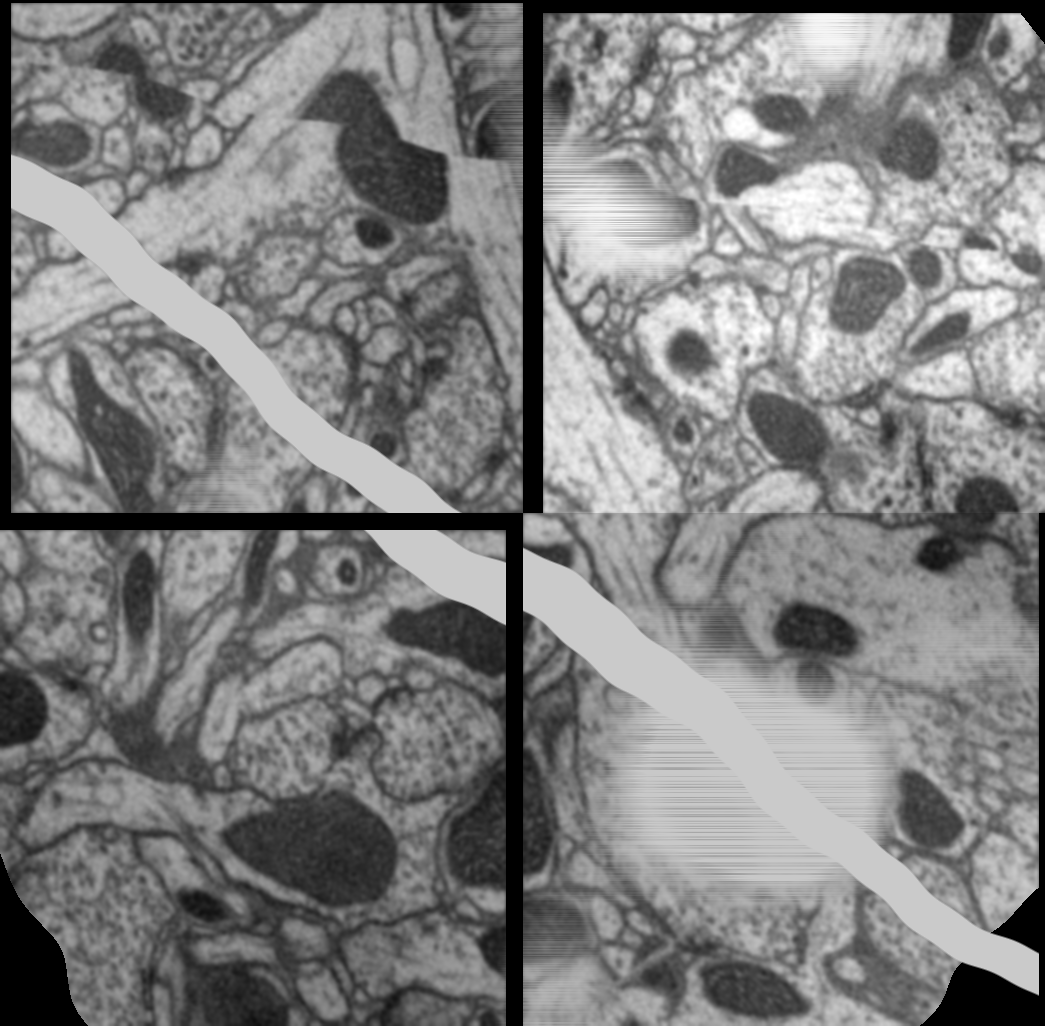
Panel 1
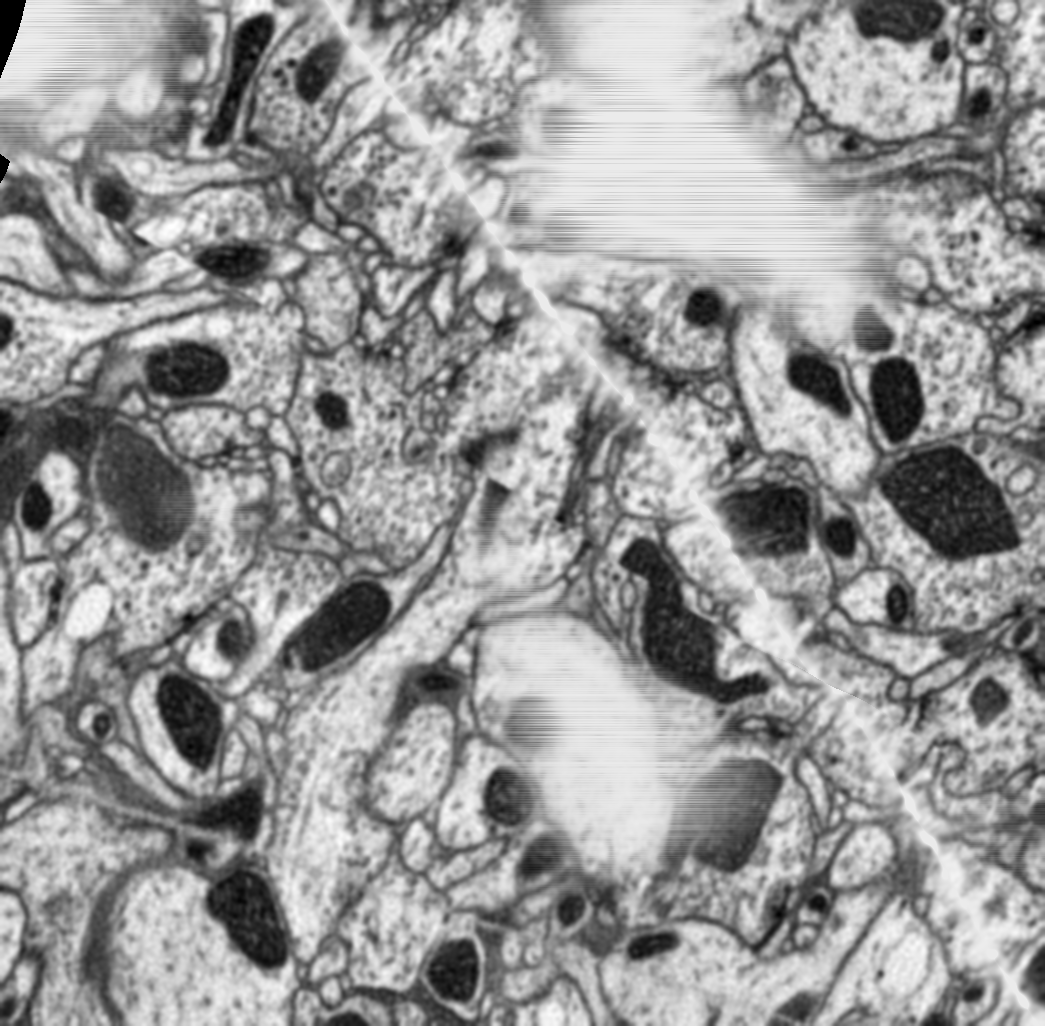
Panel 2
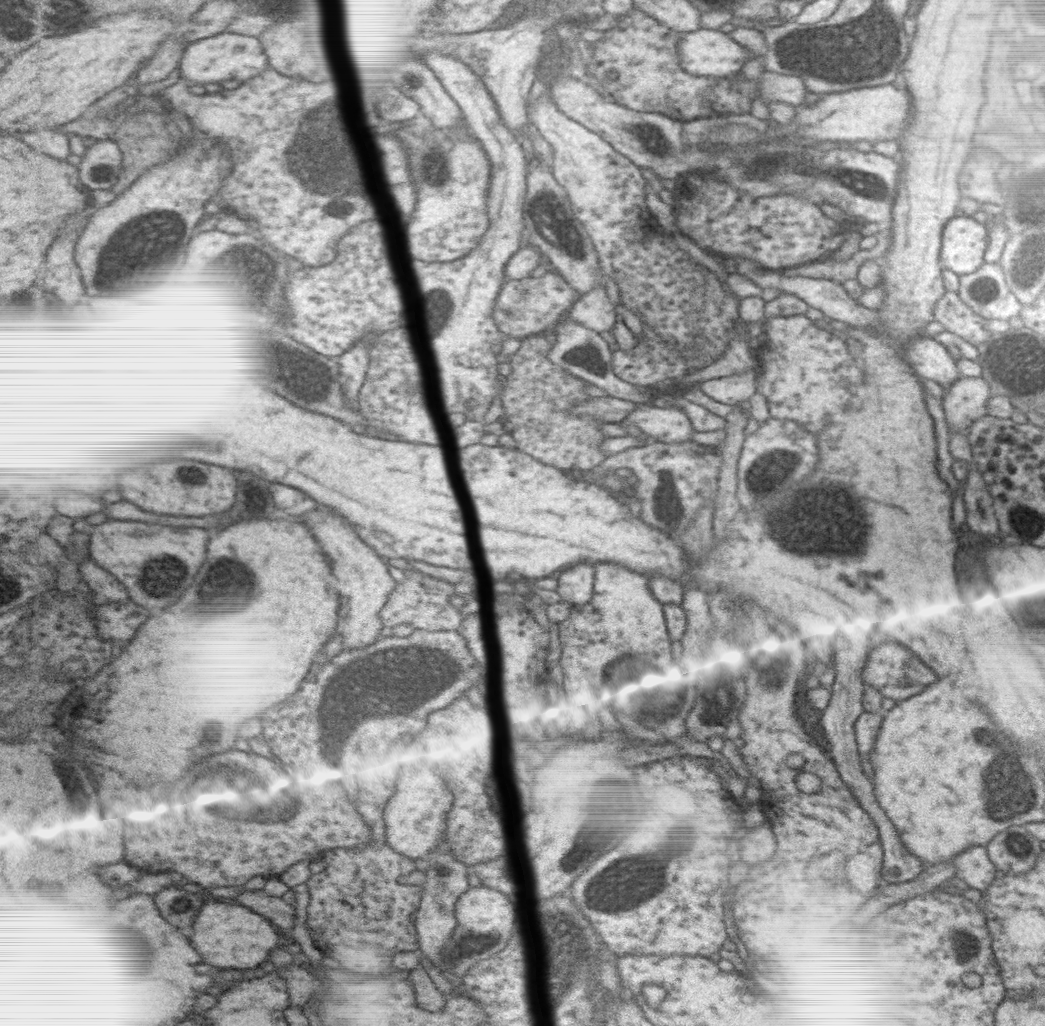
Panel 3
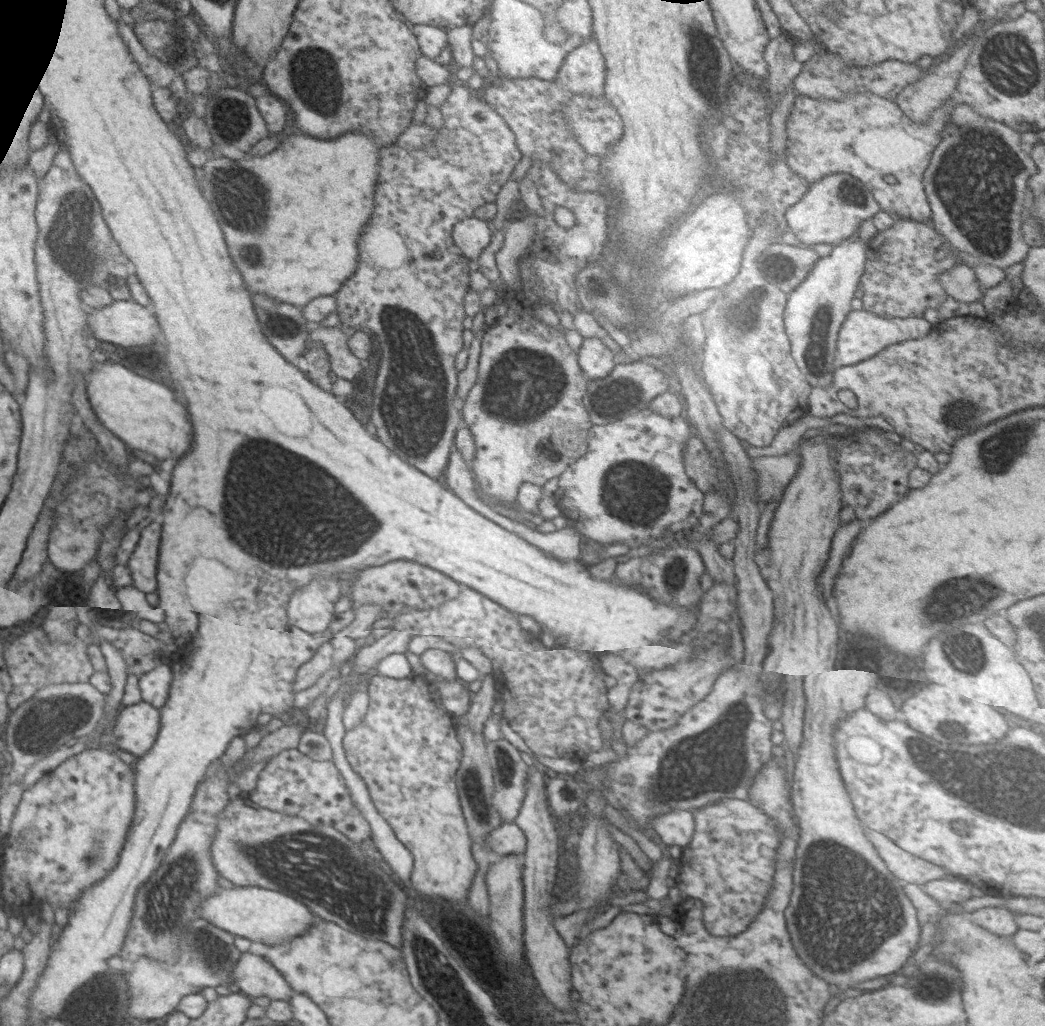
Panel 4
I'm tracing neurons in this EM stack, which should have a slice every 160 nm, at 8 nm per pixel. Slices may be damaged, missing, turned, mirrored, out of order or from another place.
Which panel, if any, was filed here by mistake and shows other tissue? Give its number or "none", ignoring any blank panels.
none

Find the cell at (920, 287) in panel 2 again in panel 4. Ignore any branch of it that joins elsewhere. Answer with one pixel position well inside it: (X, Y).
(471, 235)

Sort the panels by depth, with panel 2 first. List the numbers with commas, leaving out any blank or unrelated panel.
2, 3, 1, 4

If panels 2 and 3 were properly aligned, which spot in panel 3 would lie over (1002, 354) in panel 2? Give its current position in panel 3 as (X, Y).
(715, 968)

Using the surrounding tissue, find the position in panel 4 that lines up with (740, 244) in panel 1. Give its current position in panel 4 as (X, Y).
(602, 366)

